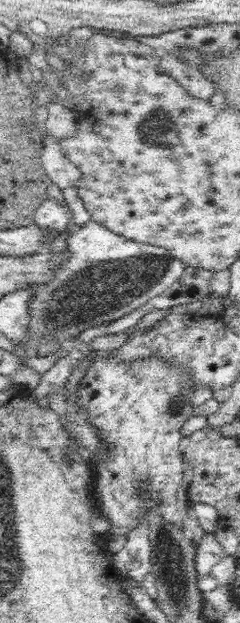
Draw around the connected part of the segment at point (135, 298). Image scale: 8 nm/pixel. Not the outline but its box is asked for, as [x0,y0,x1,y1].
[18,219,187,357]

